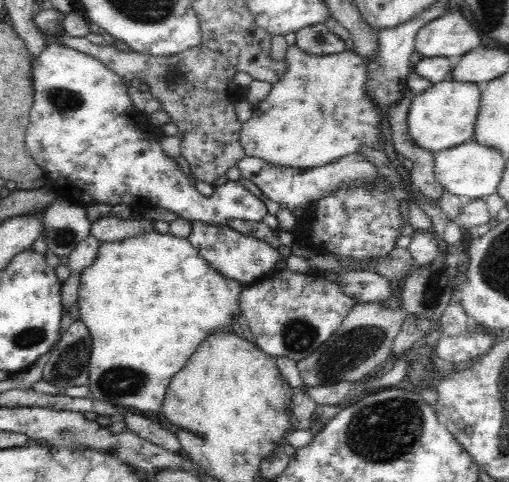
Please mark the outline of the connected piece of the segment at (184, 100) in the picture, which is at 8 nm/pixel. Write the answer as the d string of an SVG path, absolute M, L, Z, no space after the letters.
M66 33L50 38L49 42L89 54L127 81L142 79L143 84L134 80L134 86L140 90L144 85L148 86L148 92L162 103L162 110L168 113L180 134L184 135L181 157L192 179L214 185L220 176L226 176L226 172L244 158L239 142L241 122L236 117L236 104L243 99L242 90L234 82L237 70L224 55L200 44L174 56L157 57L131 49L119 50L109 44L97 45L87 36L72 37Z

